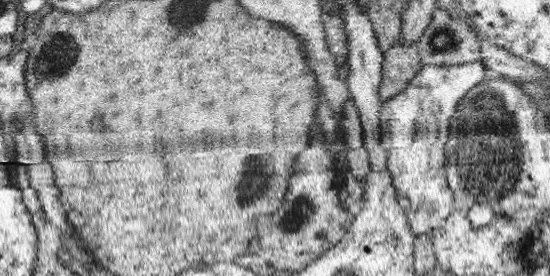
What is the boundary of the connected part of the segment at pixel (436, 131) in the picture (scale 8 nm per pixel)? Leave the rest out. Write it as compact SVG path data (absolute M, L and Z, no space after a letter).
M480 60L458 66L424 65L404 92L382 104L380 125L382 144L388 151L388 169L392 173L392 184L396 187L398 203L405 210L409 226L415 235L431 234L452 213L454 195L446 177L445 155L445 146L450 138L451 117L458 110L460 100L487 76L488 72Z

